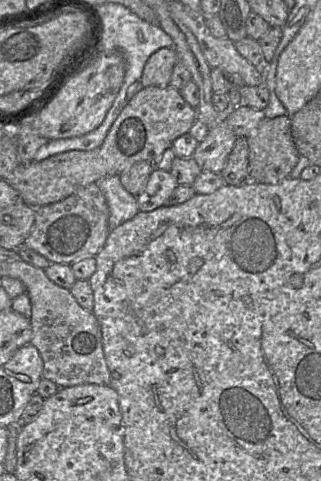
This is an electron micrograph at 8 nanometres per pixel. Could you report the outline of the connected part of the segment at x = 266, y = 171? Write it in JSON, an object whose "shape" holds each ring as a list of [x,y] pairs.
{"shape":[[[279,116],[264,118],[248,137],[249,144],[249,180],[263,184],[276,184],[290,178],[297,165],[300,153],[292,137],[291,117]]]}

